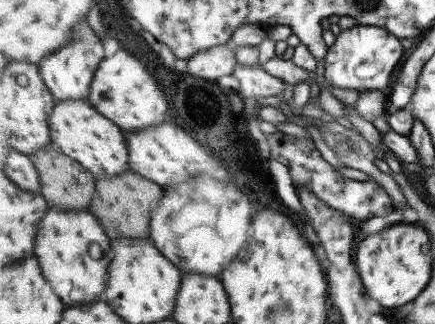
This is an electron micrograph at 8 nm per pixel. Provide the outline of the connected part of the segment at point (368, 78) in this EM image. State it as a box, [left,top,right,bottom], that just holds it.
[324,24,404,90]

